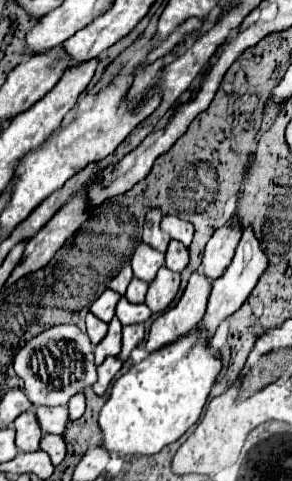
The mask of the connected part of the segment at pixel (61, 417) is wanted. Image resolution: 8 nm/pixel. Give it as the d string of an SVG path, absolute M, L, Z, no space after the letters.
M38 407L36 417L38 417L38 425L42 433L62 435L68 423L68 409L66 407Z

